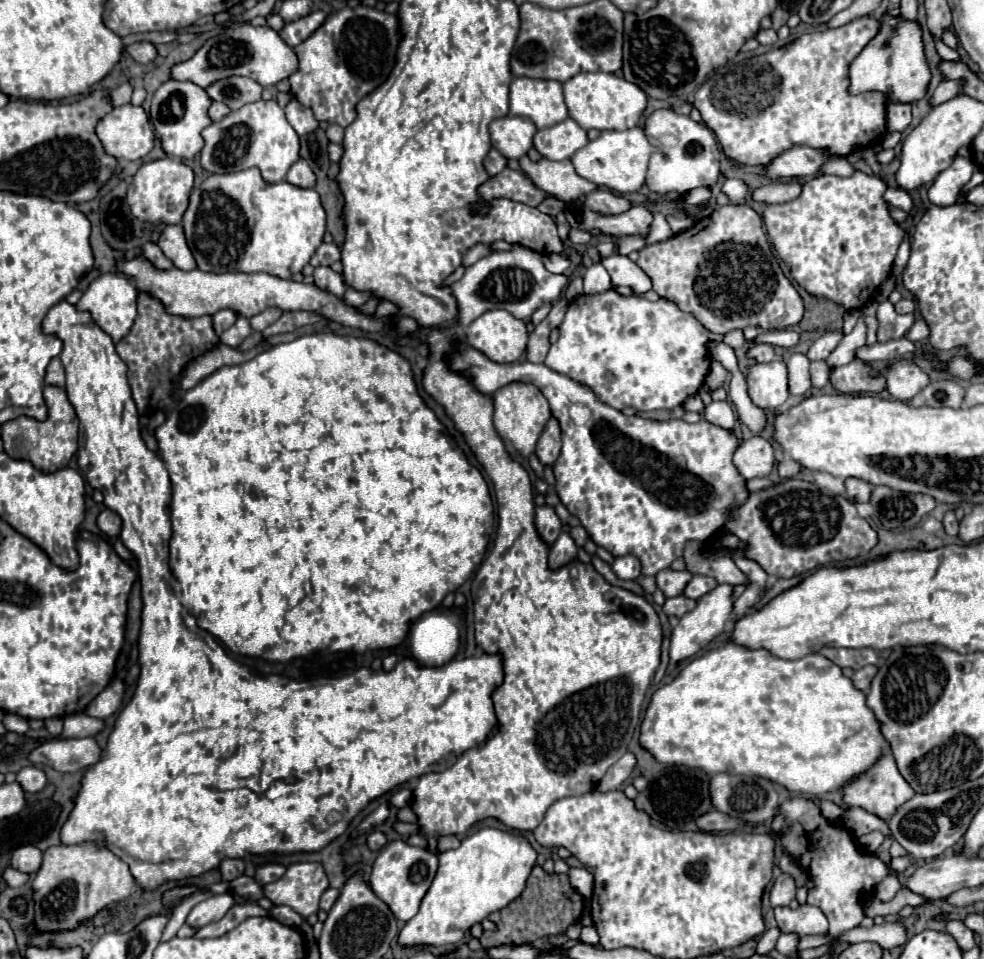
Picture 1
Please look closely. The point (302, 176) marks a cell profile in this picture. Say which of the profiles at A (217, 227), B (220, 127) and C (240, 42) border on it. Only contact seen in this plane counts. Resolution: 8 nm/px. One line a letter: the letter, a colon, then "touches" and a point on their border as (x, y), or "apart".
A: touches (298, 186)
B: touches (289, 168)
C: apart

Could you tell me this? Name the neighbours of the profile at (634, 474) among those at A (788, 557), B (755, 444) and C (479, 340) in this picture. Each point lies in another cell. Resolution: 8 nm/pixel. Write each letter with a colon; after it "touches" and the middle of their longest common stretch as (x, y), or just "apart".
A: touches (735, 510)
B: touches (734, 464)
C: touches (490, 358)

